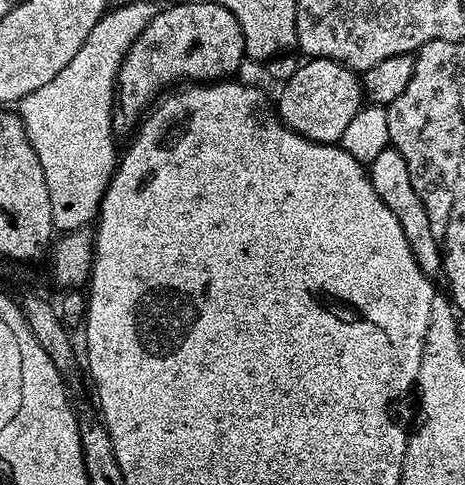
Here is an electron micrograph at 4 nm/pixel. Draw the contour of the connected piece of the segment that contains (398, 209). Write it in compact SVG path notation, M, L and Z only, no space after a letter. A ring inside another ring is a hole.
M391 147L380 150L380 154L376 154L374 161L368 165L368 175L384 206L388 206L392 214L396 214L396 222L400 222L404 229L404 238L408 238L408 246L412 246L412 254L420 270L424 270L426 276L437 277L442 272L442 251L439 250L436 238L432 234L428 210L424 210L424 202L420 202L420 194L412 190L412 178L408 178L408 162L404 162L400 150Z

